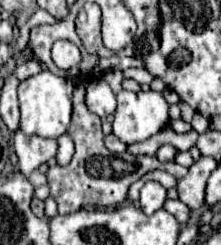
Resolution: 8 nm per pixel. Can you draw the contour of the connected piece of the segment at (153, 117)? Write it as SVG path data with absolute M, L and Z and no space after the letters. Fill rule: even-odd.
M119 92L113 134L125 142L143 142L169 122L169 104L159 92Z

